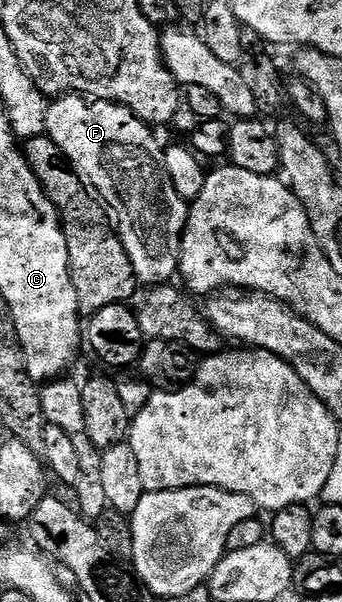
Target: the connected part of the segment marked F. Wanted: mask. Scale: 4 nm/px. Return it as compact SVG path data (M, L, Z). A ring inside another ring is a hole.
M64 95L55 98L46 109L45 113L45 129L47 137L56 142L60 146L60 153L64 153L67 162L77 165L83 172L83 178L91 185L93 192L97 198L108 208L109 214L112 216L113 226L118 233L118 240L124 245L124 249L128 253L128 257L132 261L132 269L134 270L134 278L142 285L166 285L171 282L170 279L179 274L178 254L182 248L182 231L186 227L186 217L188 214L188 203L181 199L173 188L172 181L168 177L165 165L162 163L163 148L158 147L158 143L154 140L151 124L146 123L143 119L138 119L132 112L119 105L119 103L109 103L103 99L93 100L89 97L80 95Z

